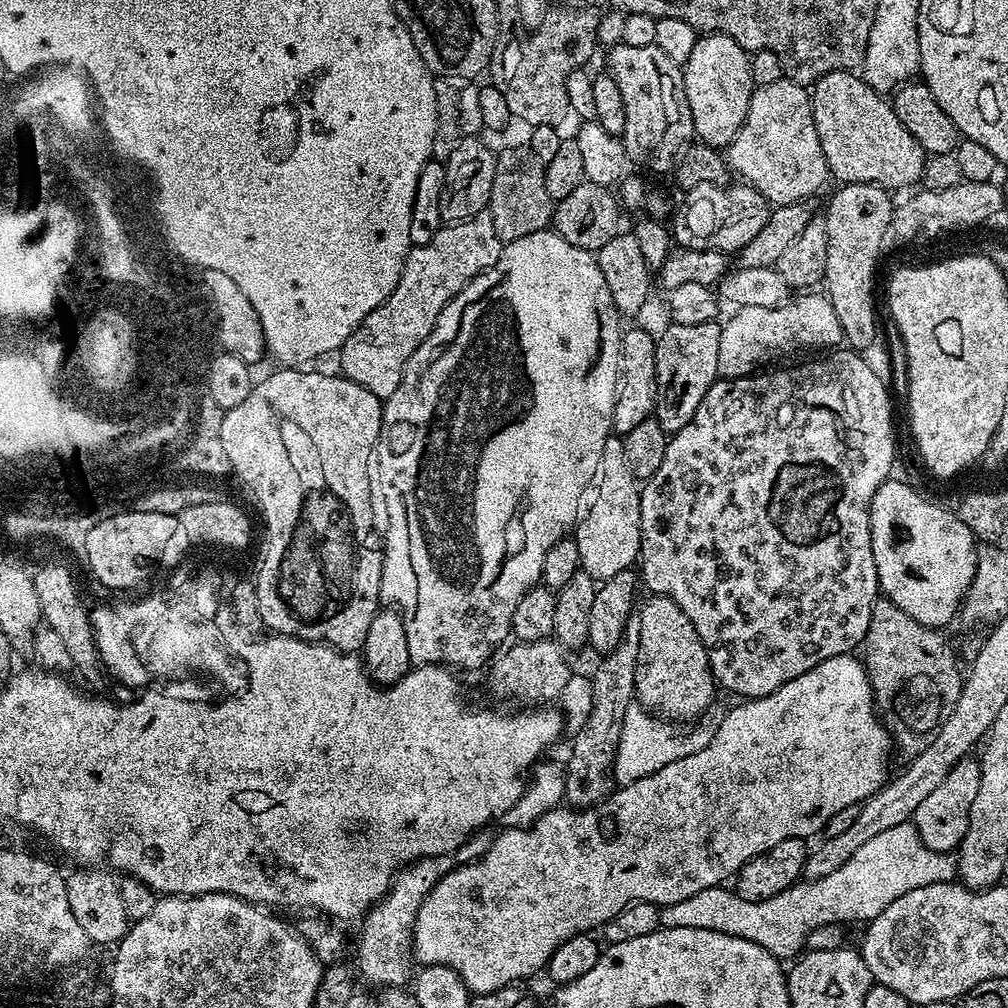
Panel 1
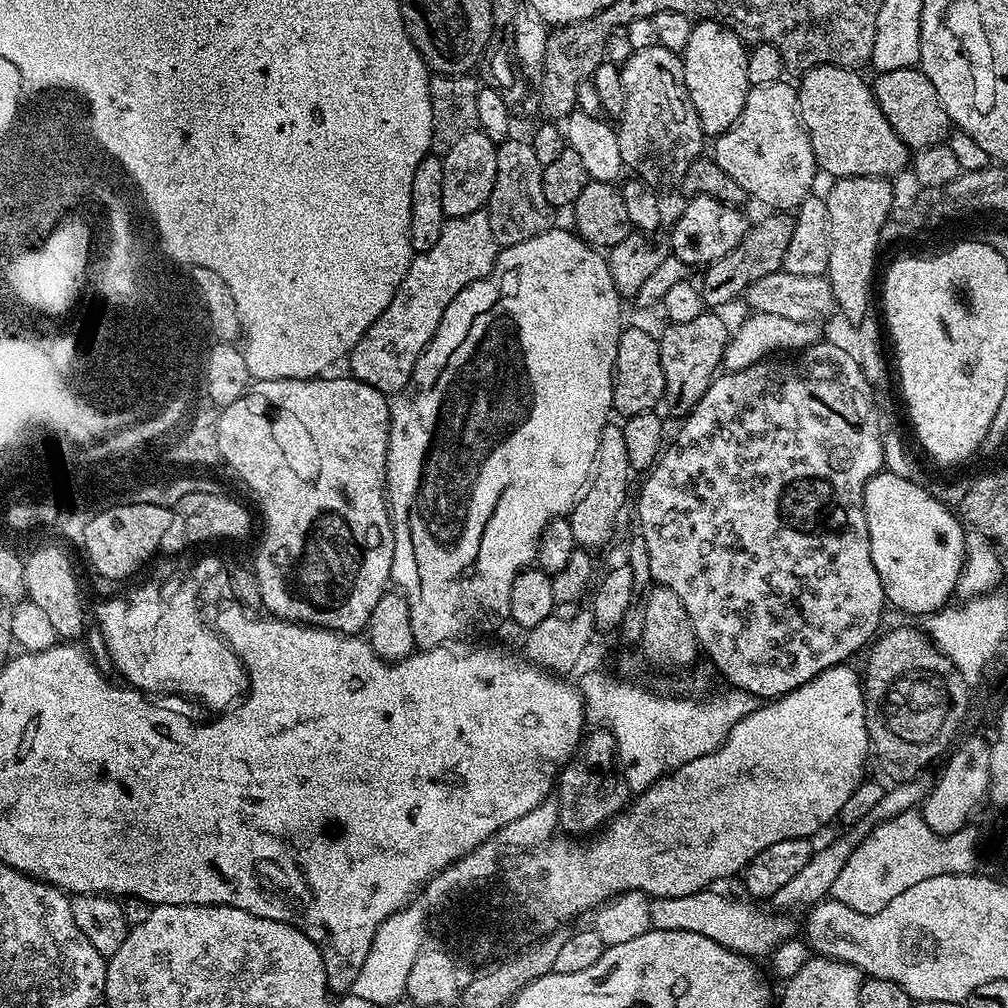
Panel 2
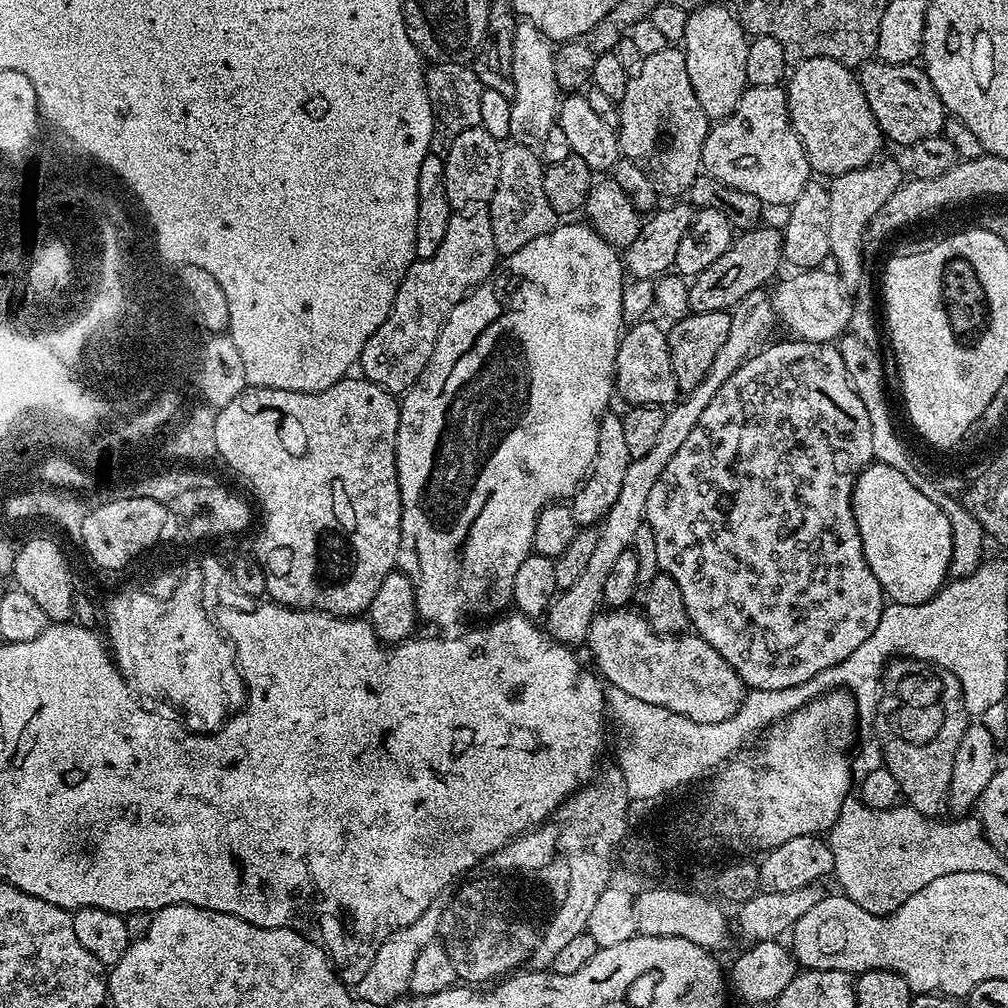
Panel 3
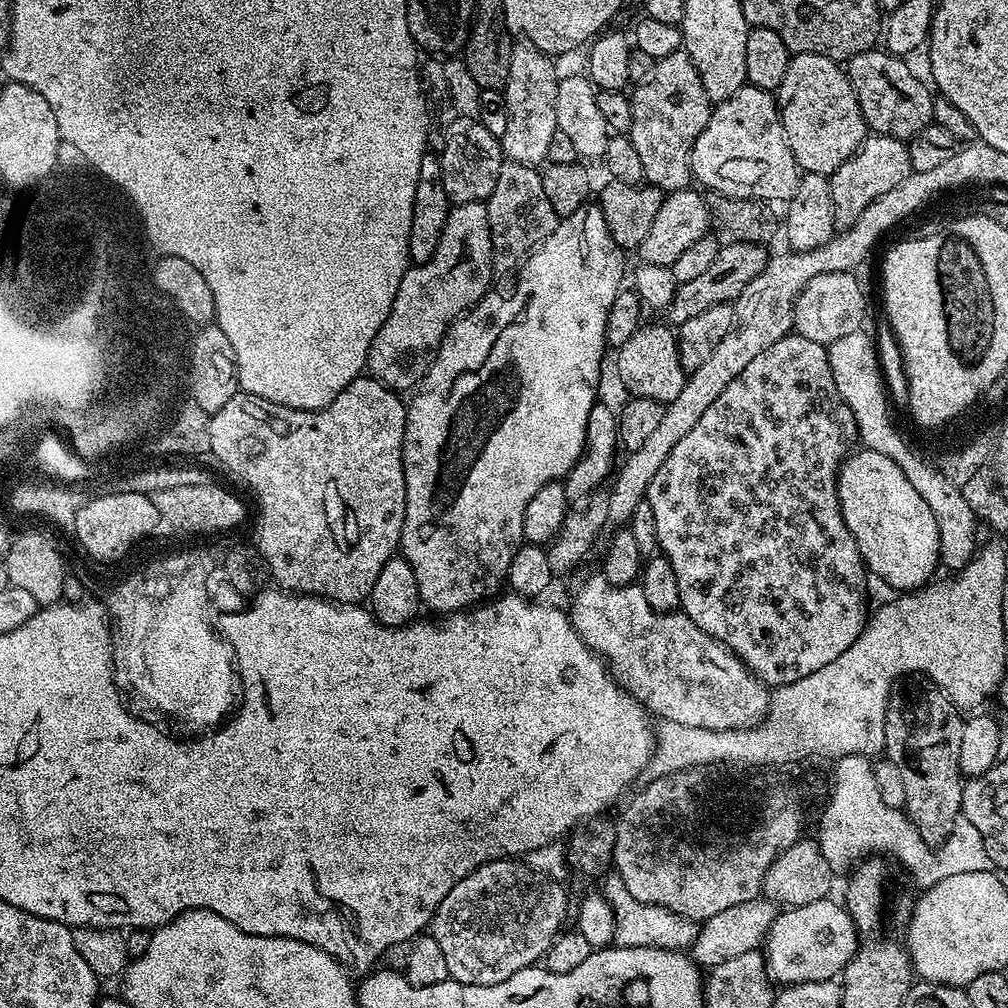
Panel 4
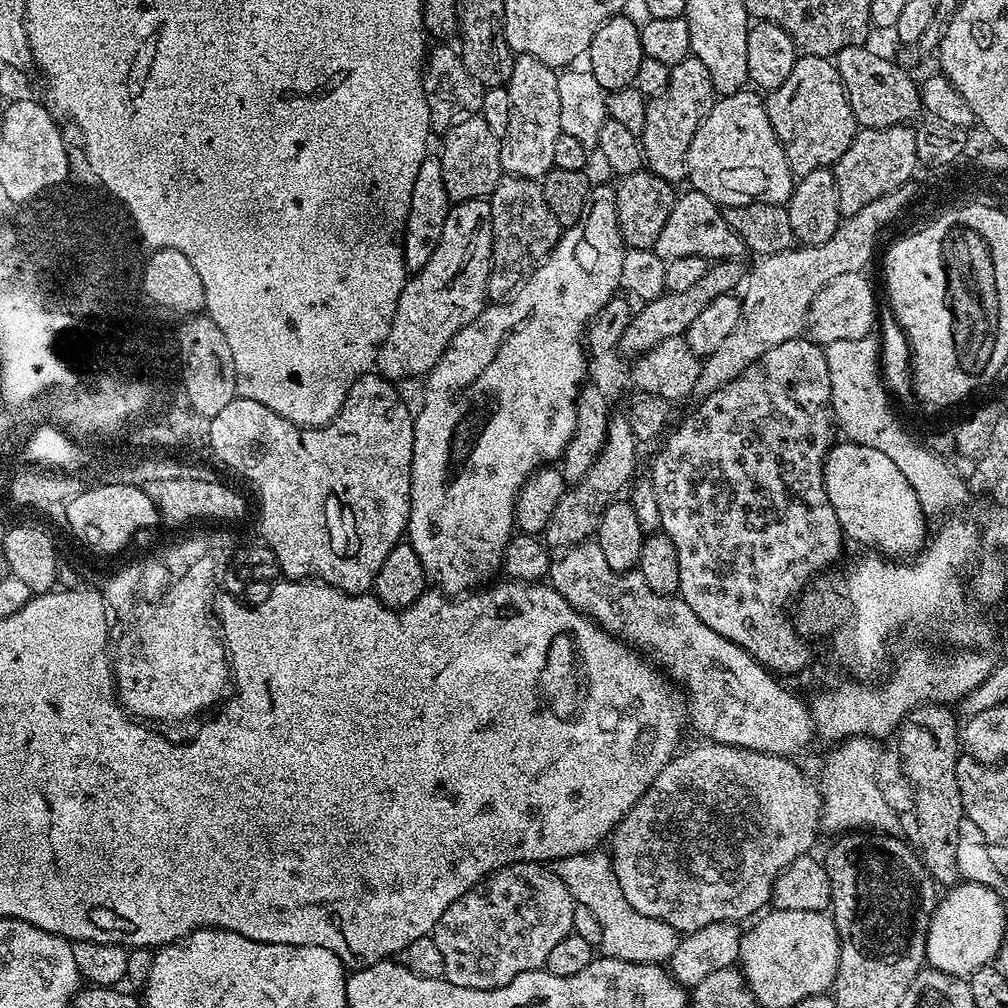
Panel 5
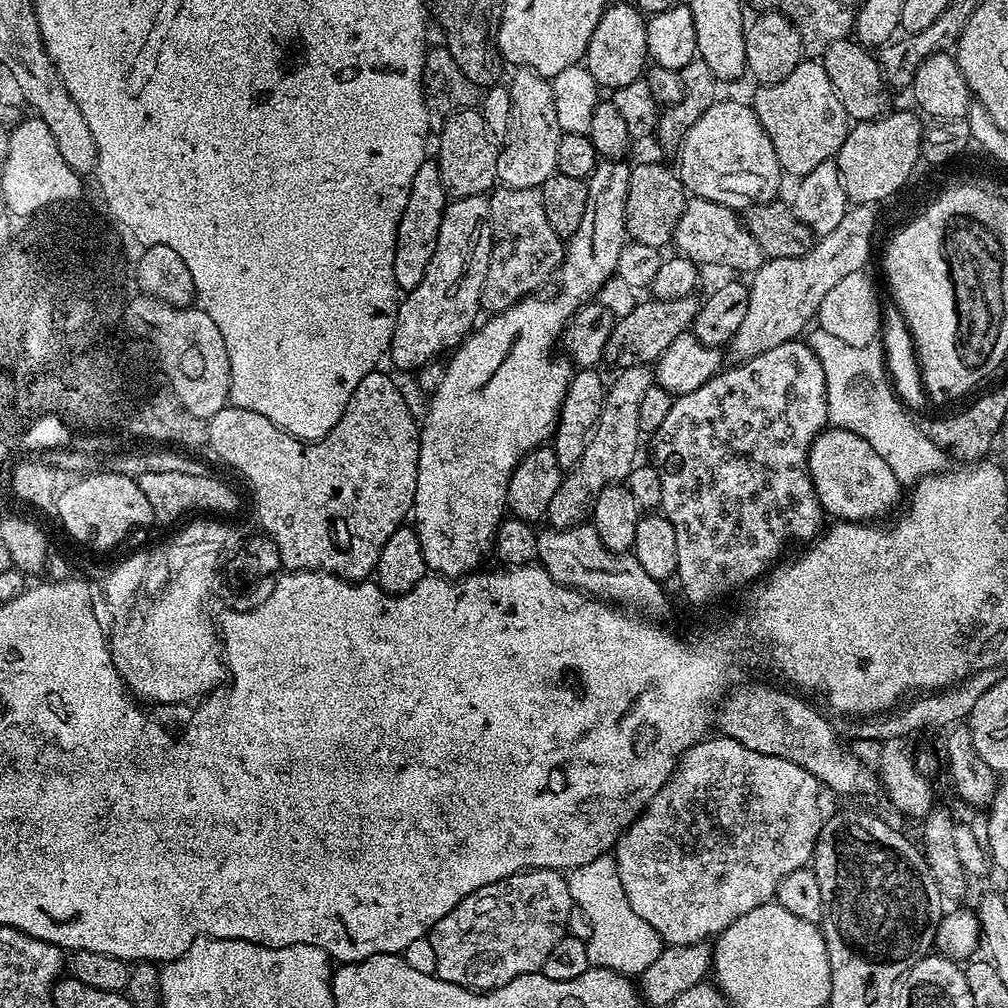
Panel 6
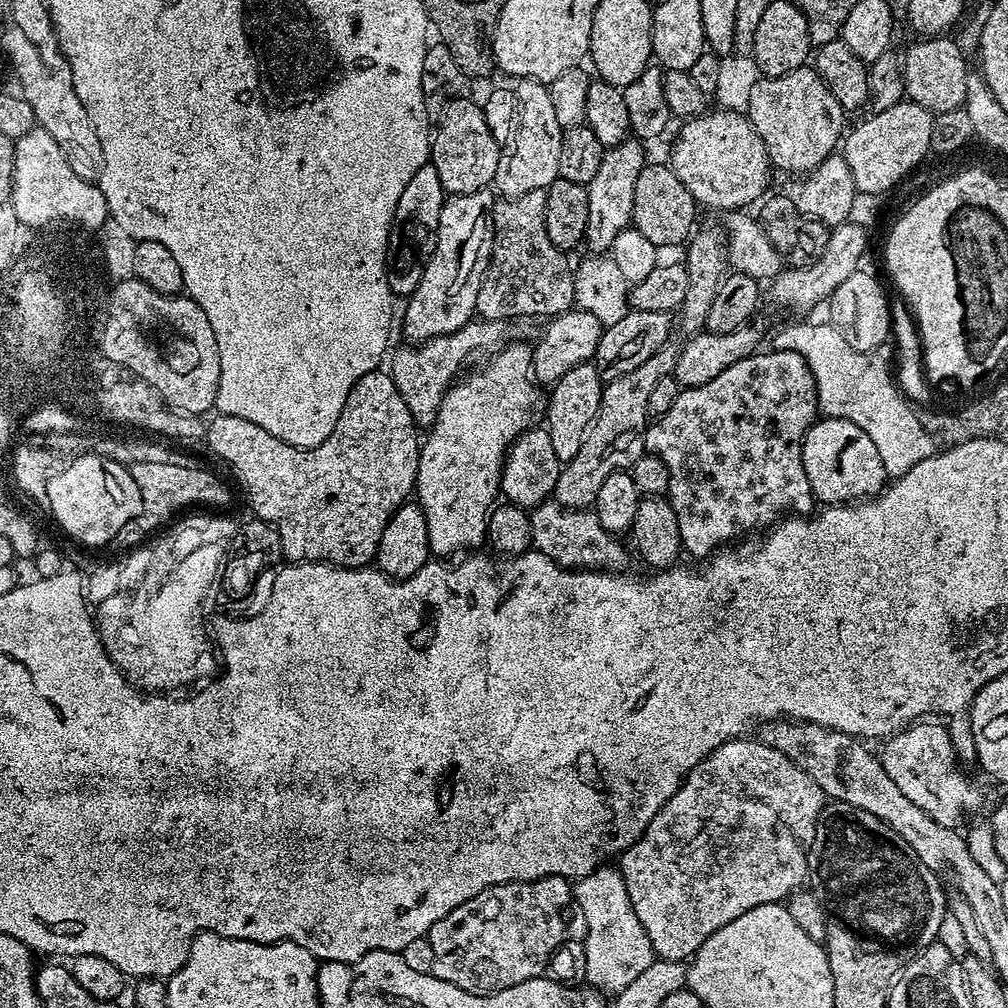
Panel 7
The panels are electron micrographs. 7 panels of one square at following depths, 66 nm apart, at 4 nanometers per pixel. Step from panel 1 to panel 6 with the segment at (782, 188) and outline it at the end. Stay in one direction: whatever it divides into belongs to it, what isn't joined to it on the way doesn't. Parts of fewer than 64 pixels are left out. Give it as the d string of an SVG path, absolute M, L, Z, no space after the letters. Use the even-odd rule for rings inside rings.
M717 99L702 114L702 118L686 130L678 154L678 175L692 196L725 204L733 210L743 210L777 199L782 169L774 146L766 130L762 130L762 122L758 122L758 114L751 103Z

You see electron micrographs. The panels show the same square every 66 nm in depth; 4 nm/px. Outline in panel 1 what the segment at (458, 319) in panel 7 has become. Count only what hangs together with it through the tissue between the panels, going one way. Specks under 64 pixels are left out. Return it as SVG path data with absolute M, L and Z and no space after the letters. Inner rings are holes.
M486 210L469 220L445 223L430 242L413 246L390 298L370 310L340 347L339 371L358 386L366 386L381 402L388 400L402 382L406 362L434 330L438 314L474 277L498 262L501 247L498 230Z

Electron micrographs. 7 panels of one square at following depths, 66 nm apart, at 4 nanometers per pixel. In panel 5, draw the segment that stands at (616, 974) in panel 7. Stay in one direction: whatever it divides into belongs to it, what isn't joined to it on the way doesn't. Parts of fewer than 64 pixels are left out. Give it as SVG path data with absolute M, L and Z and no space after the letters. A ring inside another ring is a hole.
M593 850L567 856L555 861L554 871L558 878L562 878L566 890L570 890L573 901L594 914L600 927L598 948L603 955L639 964L663 965L670 960L680 936L666 922L658 918L646 918L646 914L638 914L638 910L626 902L626 894L622 894L622 886L618 886L612 857L607 851Z

